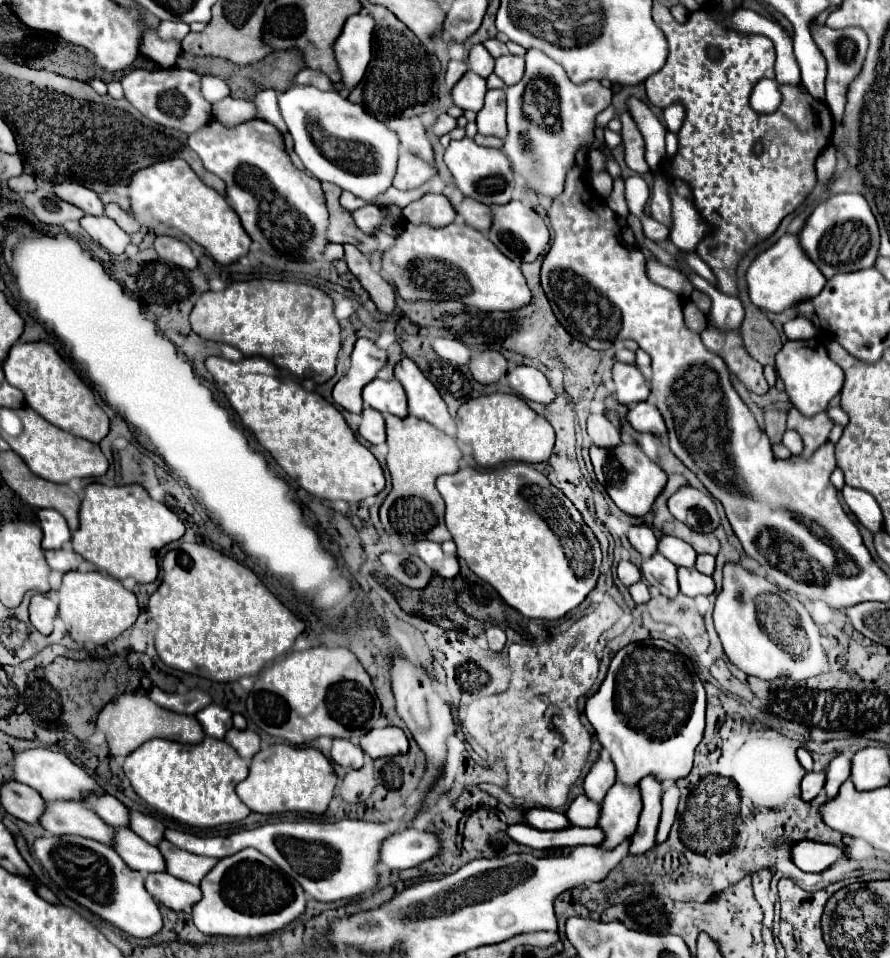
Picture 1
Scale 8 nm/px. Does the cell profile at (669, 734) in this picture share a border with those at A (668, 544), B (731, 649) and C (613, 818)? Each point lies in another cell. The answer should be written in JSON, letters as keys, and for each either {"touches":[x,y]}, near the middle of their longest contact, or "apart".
{"A":"apart","B":"apart","C":{"touches":[626,784]}}

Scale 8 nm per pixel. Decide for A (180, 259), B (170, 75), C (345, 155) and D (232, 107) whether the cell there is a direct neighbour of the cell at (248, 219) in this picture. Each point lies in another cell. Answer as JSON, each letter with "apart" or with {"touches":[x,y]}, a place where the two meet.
{"A":"apart","B":{"touches":[200,127]},"C":{"touches":[313,176]},"D":{"touches":[233,125]}}

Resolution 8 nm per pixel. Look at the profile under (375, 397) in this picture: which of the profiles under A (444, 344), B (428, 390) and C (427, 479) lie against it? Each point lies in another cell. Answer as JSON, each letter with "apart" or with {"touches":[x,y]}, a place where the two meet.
{"A":"apart","B":{"touches":[406,397]},"C":{"touches":[396,416]}}

